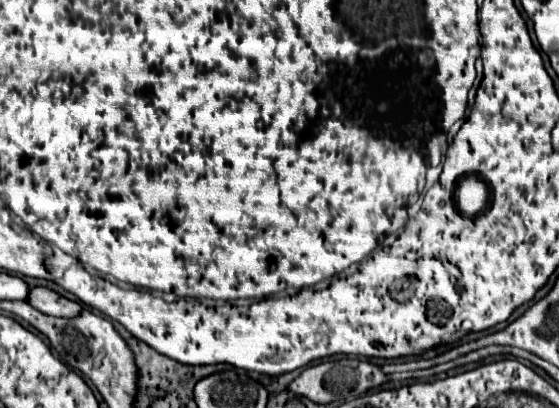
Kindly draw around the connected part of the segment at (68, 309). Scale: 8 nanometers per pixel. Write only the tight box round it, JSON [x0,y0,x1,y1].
[28,286,82,316]

